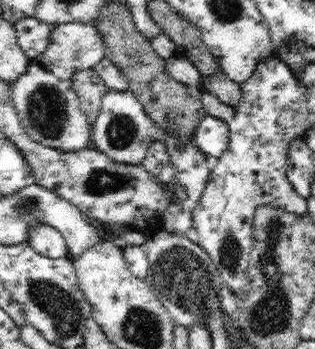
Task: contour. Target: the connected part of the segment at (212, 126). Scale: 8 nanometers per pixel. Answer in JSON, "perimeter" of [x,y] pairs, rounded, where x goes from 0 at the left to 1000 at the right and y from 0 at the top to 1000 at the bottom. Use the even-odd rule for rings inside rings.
{"perimeter":[[[648,335],[616,378],[619,418],[635,421],[676,464],[724,424],[730,364],[711,341]]]}

